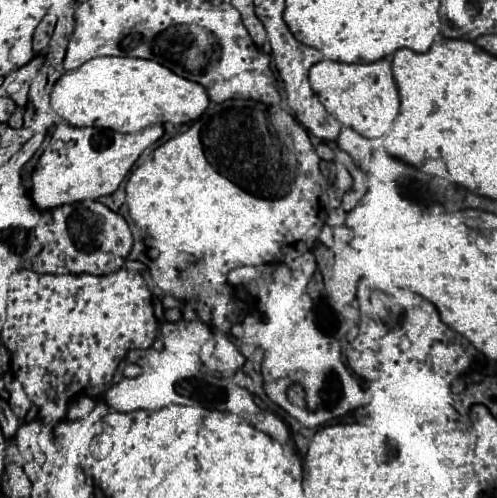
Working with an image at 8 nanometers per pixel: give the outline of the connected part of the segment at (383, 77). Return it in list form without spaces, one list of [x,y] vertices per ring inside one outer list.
[[[322,60],[310,68],[310,86],[324,108],[336,116],[342,126],[356,130],[364,138],[386,136],[400,112],[400,92],[388,60],[372,64],[340,64]]]

